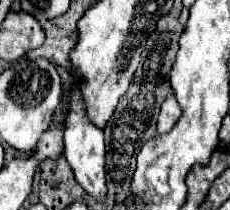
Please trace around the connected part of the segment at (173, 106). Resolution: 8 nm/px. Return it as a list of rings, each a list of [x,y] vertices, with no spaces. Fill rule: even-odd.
[[[169,94],[165,98],[165,102],[161,104],[161,112],[159,112],[159,120],[157,120],[157,134],[165,134],[173,128],[173,124],[179,120],[181,116],[181,108],[175,100],[173,94]]]

